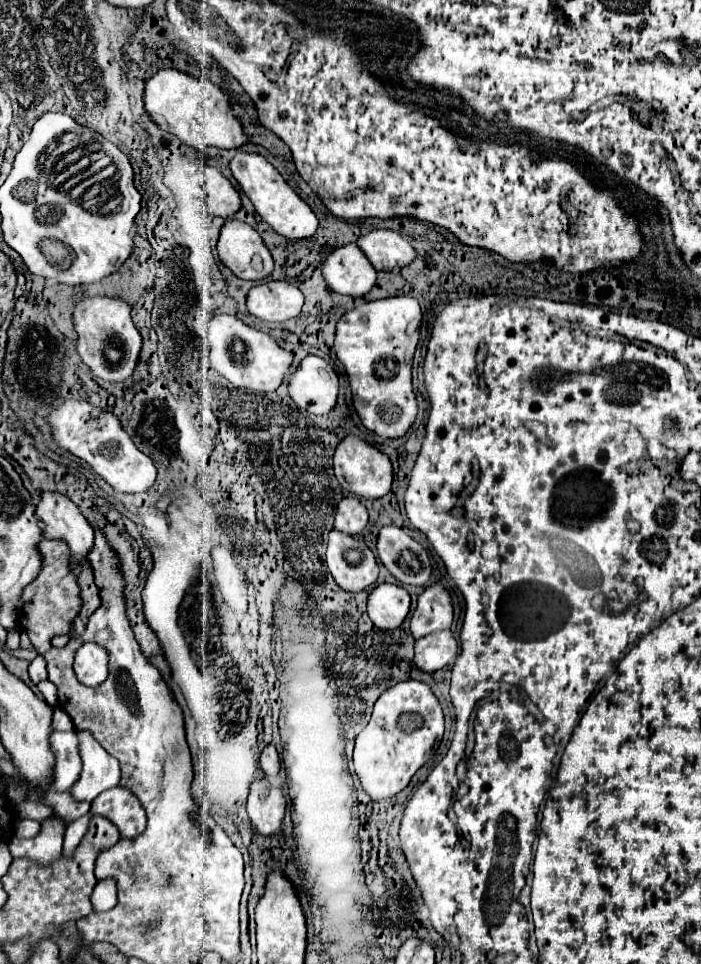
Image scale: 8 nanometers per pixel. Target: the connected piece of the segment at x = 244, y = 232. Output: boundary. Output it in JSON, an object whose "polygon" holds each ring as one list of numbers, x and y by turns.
{"polygon":[[241,220,223,224,217,252,221,262,243,280,263,280,273,272,273,258,259,232]]}

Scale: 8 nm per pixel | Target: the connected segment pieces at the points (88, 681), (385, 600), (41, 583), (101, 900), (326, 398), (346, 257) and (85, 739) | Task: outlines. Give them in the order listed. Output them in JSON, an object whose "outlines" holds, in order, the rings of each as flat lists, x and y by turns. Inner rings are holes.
{"outlines":[[[85,642,75,652,73,664,75,676,81,684,88,687,97,687,107,678,107,652,101,646]],[[379,584,369,594,367,612,377,628,393,630,409,614,409,604,409,592,403,586]],[[41,540,39,552,41,552,41,572,29,586,25,586,25,592,21,594,23,608,19,614,19,626,27,632,35,650,43,654,51,648,53,636,69,632,69,622,73,622,79,614,81,596,79,596,77,578,69,568,67,544,61,540]],[[101,880,97,882,93,896,91,896,91,904,95,912,105,912,109,908,115,906,115,898,117,898,117,888,115,888,115,880]],[[307,354,289,374,289,396,311,414,327,414,337,402,339,380,329,362,315,354]],[[357,244,339,246,327,254,323,260,323,276,331,290,353,298,365,296,377,280,377,272]],[[80,730,76,735,82,760,82,772,69,792,77,800,91,802,101,792,119,784,121,766,109,752,101,748,101,744,92,737,90,732]]]}

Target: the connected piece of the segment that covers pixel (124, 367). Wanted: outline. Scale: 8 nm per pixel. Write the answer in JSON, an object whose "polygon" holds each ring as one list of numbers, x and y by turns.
{"polygon":[[95,296,75,304,73,326,77,332,77,352,97,378,123,382,133,374,141,350,141,334,133,326,131,306,121,298]]}

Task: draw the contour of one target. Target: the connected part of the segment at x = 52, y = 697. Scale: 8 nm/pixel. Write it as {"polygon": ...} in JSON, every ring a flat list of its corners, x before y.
{"polygon":[[43,680,43,682,39,682,39,684,37,684,37,688,39,688,39,692,43,694,43,698,47,700,47,704,51,704,51,706,56,705,57,687,53,684,53,682]]}

